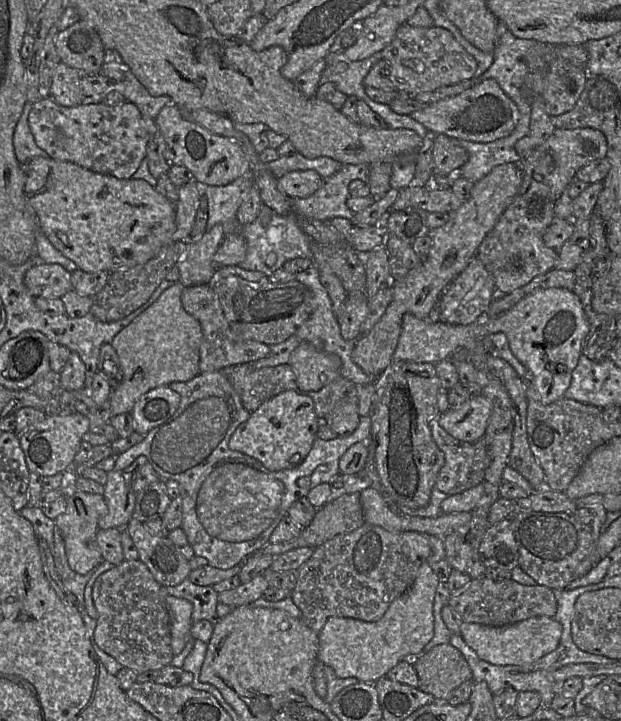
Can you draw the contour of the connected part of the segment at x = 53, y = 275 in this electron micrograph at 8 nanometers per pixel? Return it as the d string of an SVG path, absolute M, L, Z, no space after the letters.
M56 263L33 266L25 273L24 284L34 297L62 298L73 289L71 273Z

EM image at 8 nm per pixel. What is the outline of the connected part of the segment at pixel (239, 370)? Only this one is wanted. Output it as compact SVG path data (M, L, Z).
M238 364L221 371L239 395L243 407L251 413L286 390L300 391L296 372L289 364L263 368Z

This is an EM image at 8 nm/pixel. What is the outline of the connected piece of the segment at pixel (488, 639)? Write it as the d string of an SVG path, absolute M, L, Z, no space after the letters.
M535 616L505 626L488 626L461 622L460 635L465 643L484 661L495 665L521 665L531 663L552 652L558 645L562 626L547 616Z

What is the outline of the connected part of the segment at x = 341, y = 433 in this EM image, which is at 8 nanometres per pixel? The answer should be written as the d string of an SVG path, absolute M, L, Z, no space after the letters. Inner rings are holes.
M353 384L324 420L337 433L338 437L346 437L358 427L360 418L358 412L358 386Z

